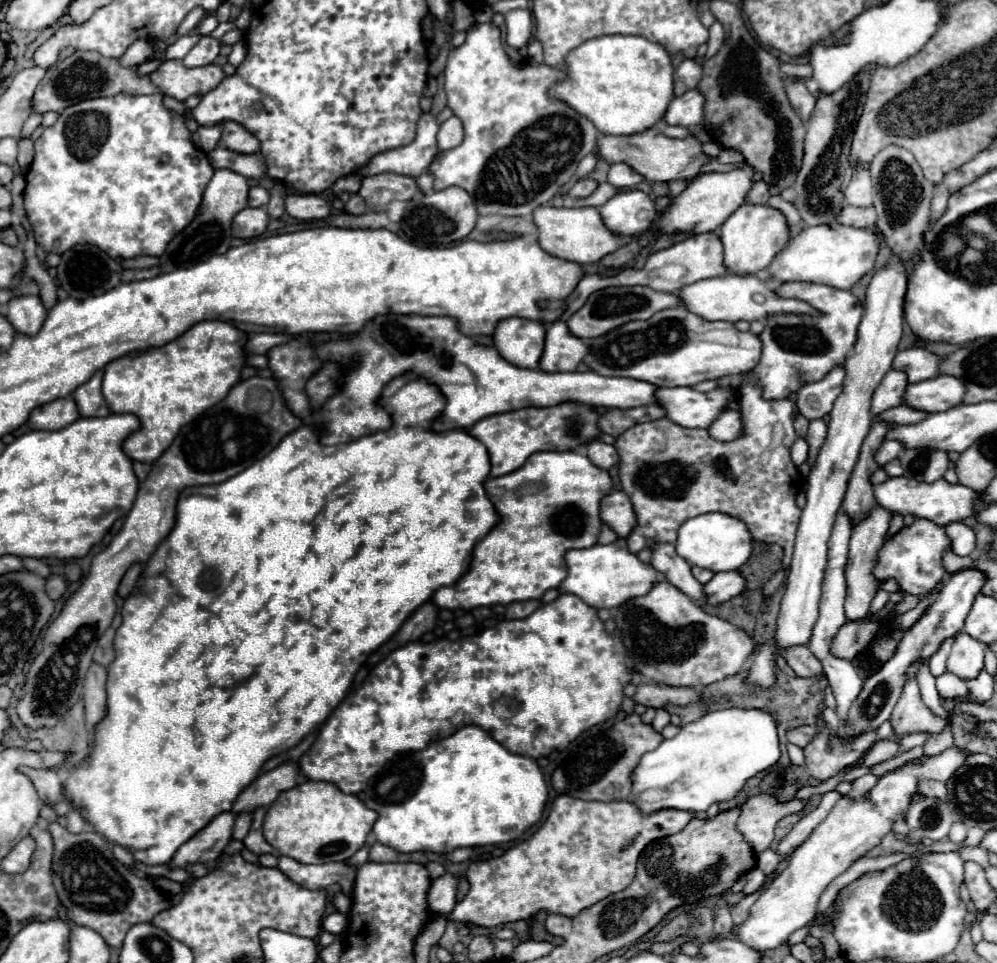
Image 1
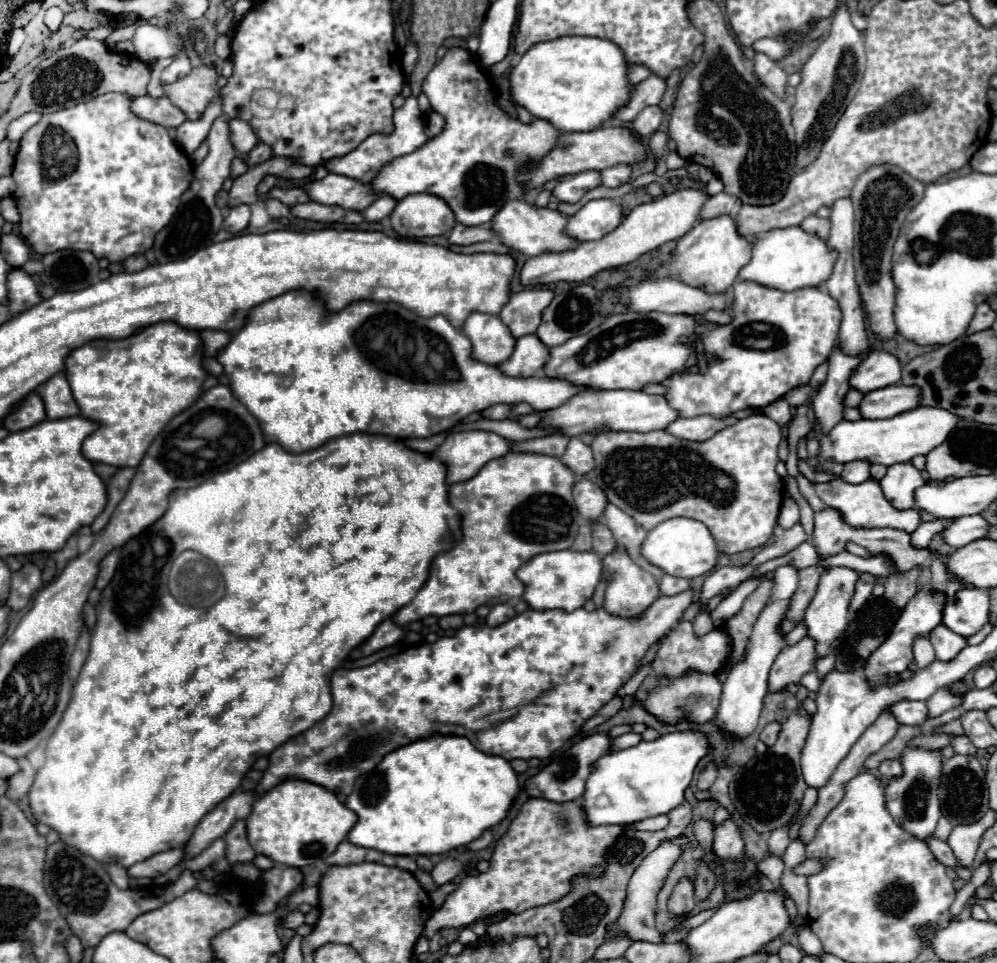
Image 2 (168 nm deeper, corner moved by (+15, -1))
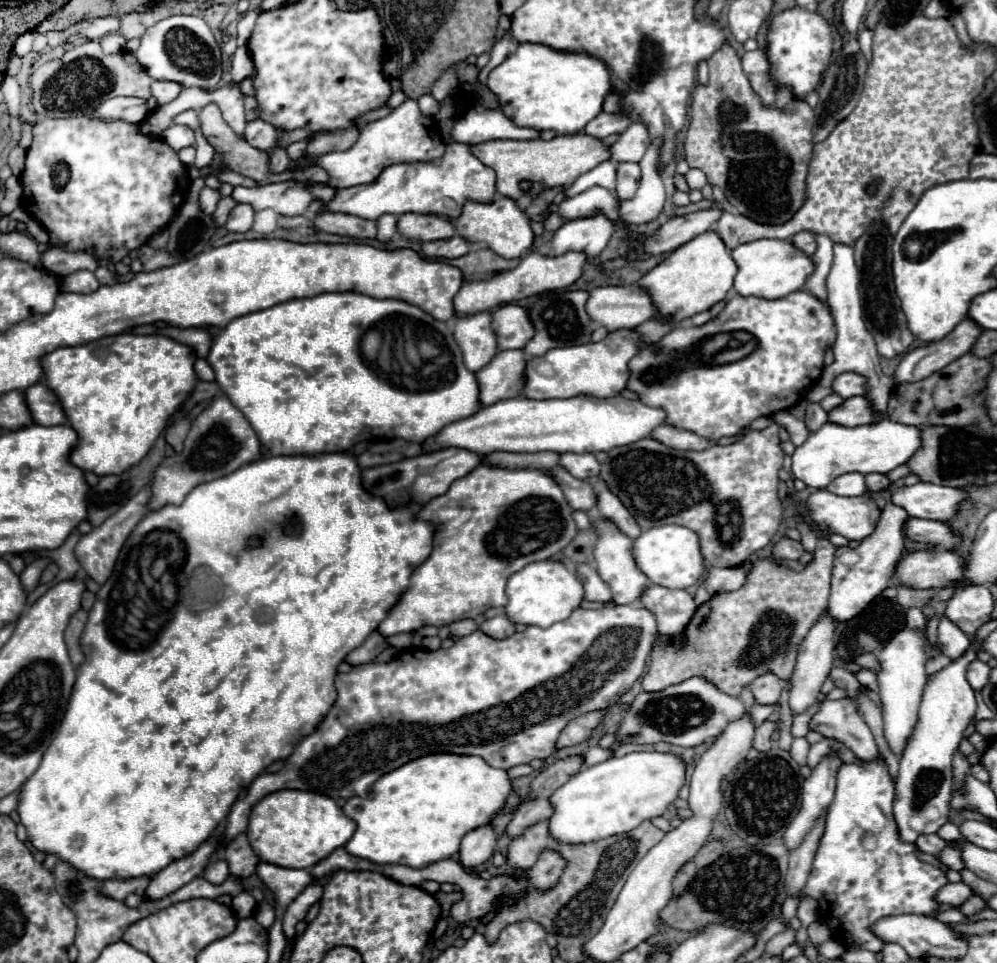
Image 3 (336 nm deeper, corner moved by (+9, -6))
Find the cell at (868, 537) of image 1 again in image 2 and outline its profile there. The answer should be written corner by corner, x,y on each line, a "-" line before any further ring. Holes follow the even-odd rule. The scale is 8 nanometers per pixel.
834,567
830,571
826,571
824,577
820,579
816,597
812,599
812,603
808,605
806,615
804,615
806,635
816,641
816,659
826,657
832,651
834,639
840,633
844,633
844,629
848,625
848,605
850,605
856,581
858,581
858,573
854,569
846,569
846,567

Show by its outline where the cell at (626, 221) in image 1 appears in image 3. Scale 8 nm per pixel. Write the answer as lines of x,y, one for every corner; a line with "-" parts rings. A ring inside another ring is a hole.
596,212
586,218
568,220
562,224
562,228
558,228
550,236
548,240
548,246
552,248
550,256
560,256
574,250
574,252
586,252
590,260
596,260
598,254
610,242
614,230
616,224
602,212

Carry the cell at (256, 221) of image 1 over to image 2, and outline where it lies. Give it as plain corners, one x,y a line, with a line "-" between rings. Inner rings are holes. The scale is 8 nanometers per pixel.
238,205
232,207
224,219
224,229
230,233
240,233
248,227
250,223
250,207
248,205

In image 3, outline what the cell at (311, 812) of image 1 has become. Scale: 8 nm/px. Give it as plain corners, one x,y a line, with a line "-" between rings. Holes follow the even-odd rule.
278,790
254,806
246,834
252,850
262,862
304,870
316,866
336,848
344,846
354,830
354,820
346,818
330,796
306,790

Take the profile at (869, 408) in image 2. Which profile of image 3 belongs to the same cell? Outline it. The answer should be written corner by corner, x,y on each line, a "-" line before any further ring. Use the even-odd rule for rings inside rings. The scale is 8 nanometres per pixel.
854,396
844,400
842,406
830,412
830,422
838,422
842,426
862,426
874,420
872,400
868,396

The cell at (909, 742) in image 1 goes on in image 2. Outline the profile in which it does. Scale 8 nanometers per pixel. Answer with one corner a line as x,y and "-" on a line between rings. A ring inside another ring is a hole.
948,687
938,689
938,691
926,701
926,705
928,705
928,715
930,715
930,717
942,715
944,711
948,711
948,709
960,705
960,703
962,703
962,697
960,697
960,695
952,695
952,693
948,691

